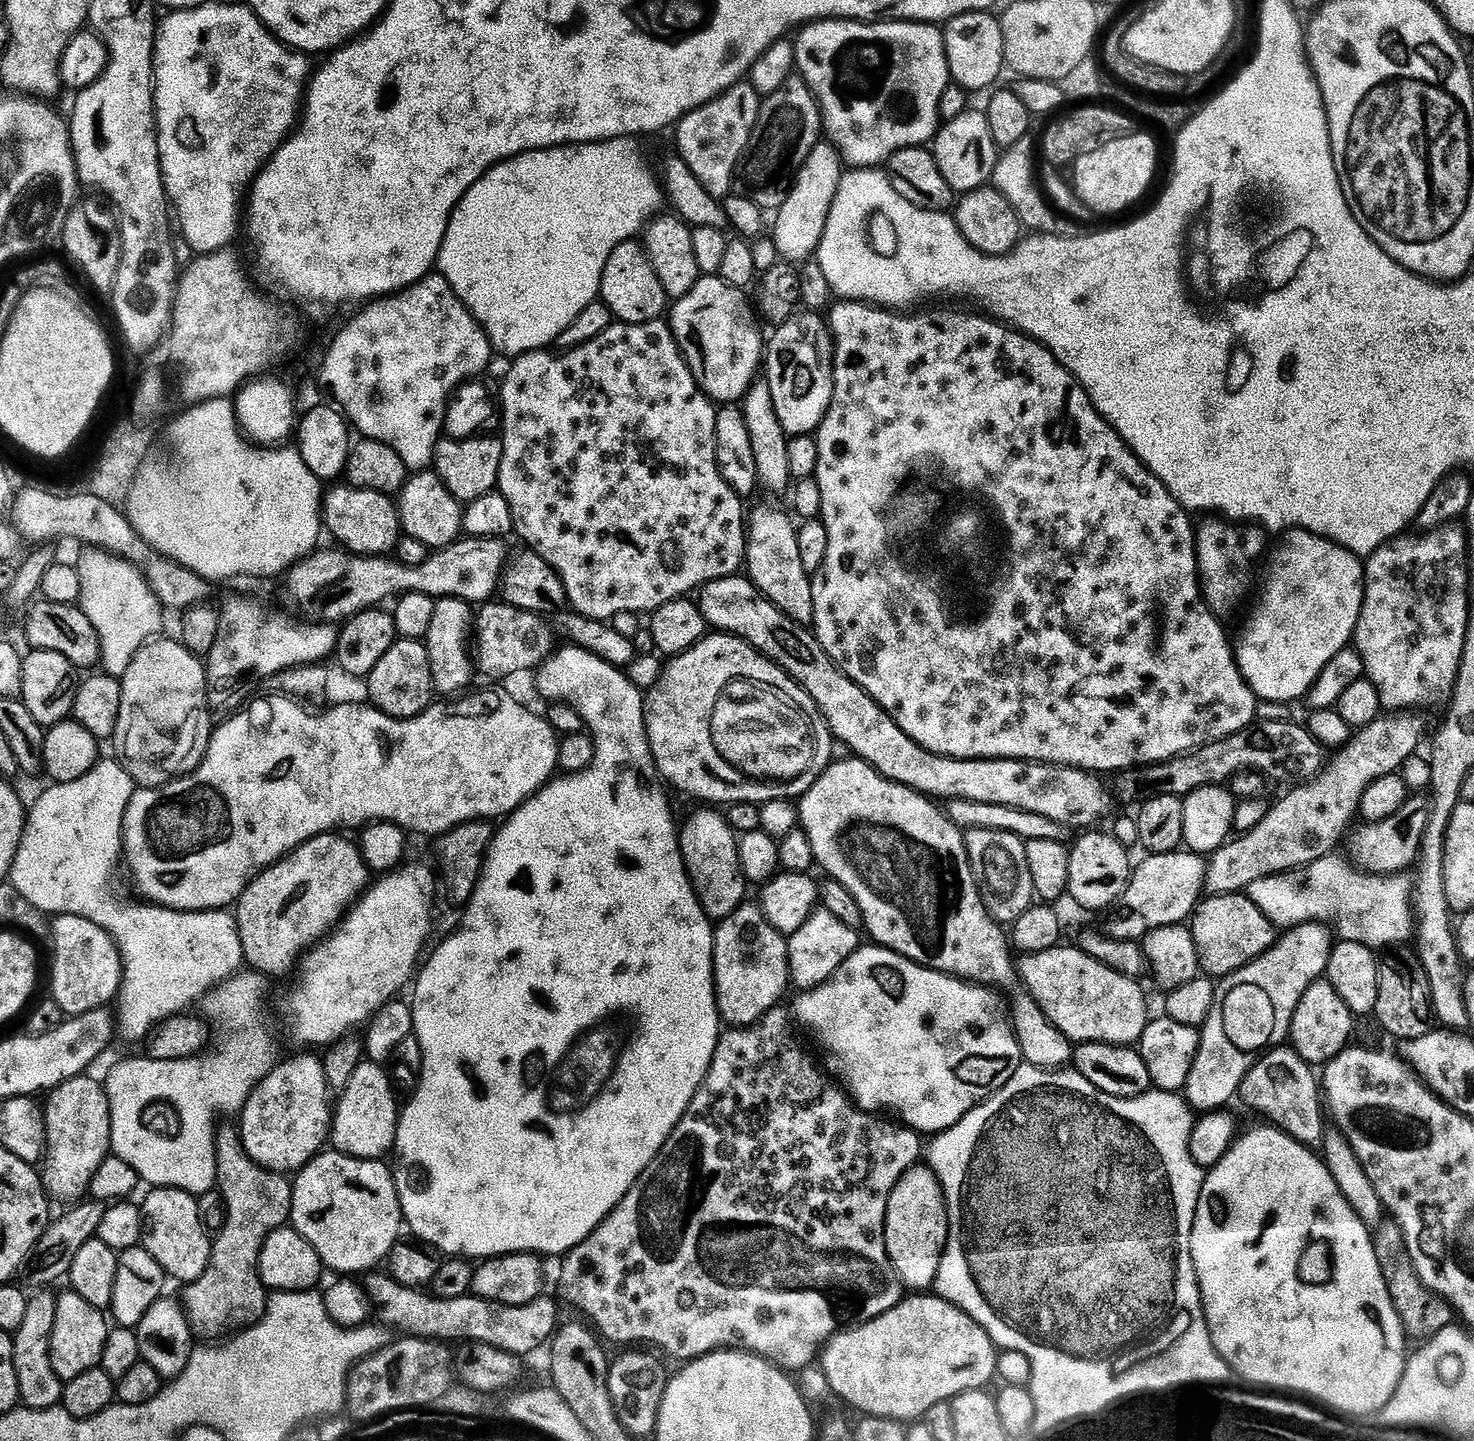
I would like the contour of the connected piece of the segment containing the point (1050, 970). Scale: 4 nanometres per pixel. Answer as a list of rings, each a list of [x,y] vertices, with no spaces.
[[[1057,946],[1024,954],[1018,960],[1018,980],[1050,1022],[1076,1044],[1132,1046],[1150,1019],[1144,992],[1137,981],[1090,958],[1078,946]]]

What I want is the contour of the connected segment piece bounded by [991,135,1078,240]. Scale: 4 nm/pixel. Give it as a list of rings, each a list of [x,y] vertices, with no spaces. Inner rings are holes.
[[[1031,135],[1018,138],[1014,146],[999,153],[991,183],[997,192],[1001,192],[1008,199],[1010,206],[1018,214],[1021,225],[1029,233],[1073,240],[1078,234],[1077,221],[1057,212],[1046,199],[1038,183],[1038,172],[1036,176],[1036,168],[1032,165],[1032,139]]]

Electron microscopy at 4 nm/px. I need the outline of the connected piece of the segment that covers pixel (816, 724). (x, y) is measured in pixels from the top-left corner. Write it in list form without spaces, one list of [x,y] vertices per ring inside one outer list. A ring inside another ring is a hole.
[[[731,634],[705,635],[692,648],[687,648],[679,656],[673,656],[667,661],[660,681],[647,689],[644,725],[648,728],[648,745],[657,773],[661,777],[664,775],[686,795],[709,800],[712,803],[709,805],[712,806],[759,806],[771,800],[799,798],[810,790],[810,786],[814,786],[816,779],[833,763],[831,746],[834,737],[814,698],[810,698],[807,690],[773,660],[769,660],[745,640]],[[720,688],[748,688],[748,694],[742,696],[754,700],[754,708],[748,704],[750,724],[746,724],[746,730],[762,730],[762,734],[756,738],[768,740],[768,746],[762,746],[762,742],[758,742],[758,750],[746,752],[744,782],[732,780],[730,772],[724,772],[724,762],[718,756],[712,710]],[[750,688],[756,688],[756,698],[750,696]],[[778,710],[790,710],[788,722],[784,722],[786,714],[782,720],[778,720]],[[752,722],[770,722],[776,726],[752,726]]]

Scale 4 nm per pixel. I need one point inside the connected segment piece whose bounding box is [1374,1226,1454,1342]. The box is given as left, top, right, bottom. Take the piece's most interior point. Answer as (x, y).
(1423, 1314)

